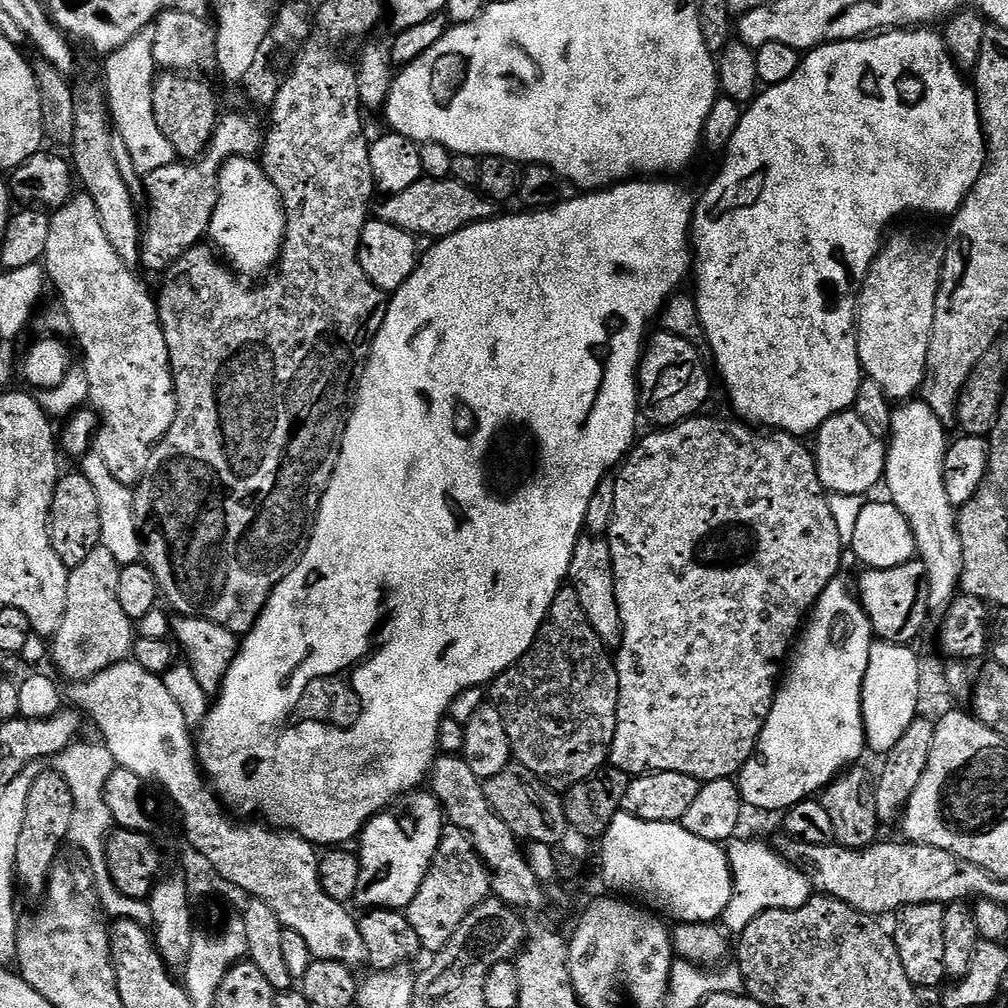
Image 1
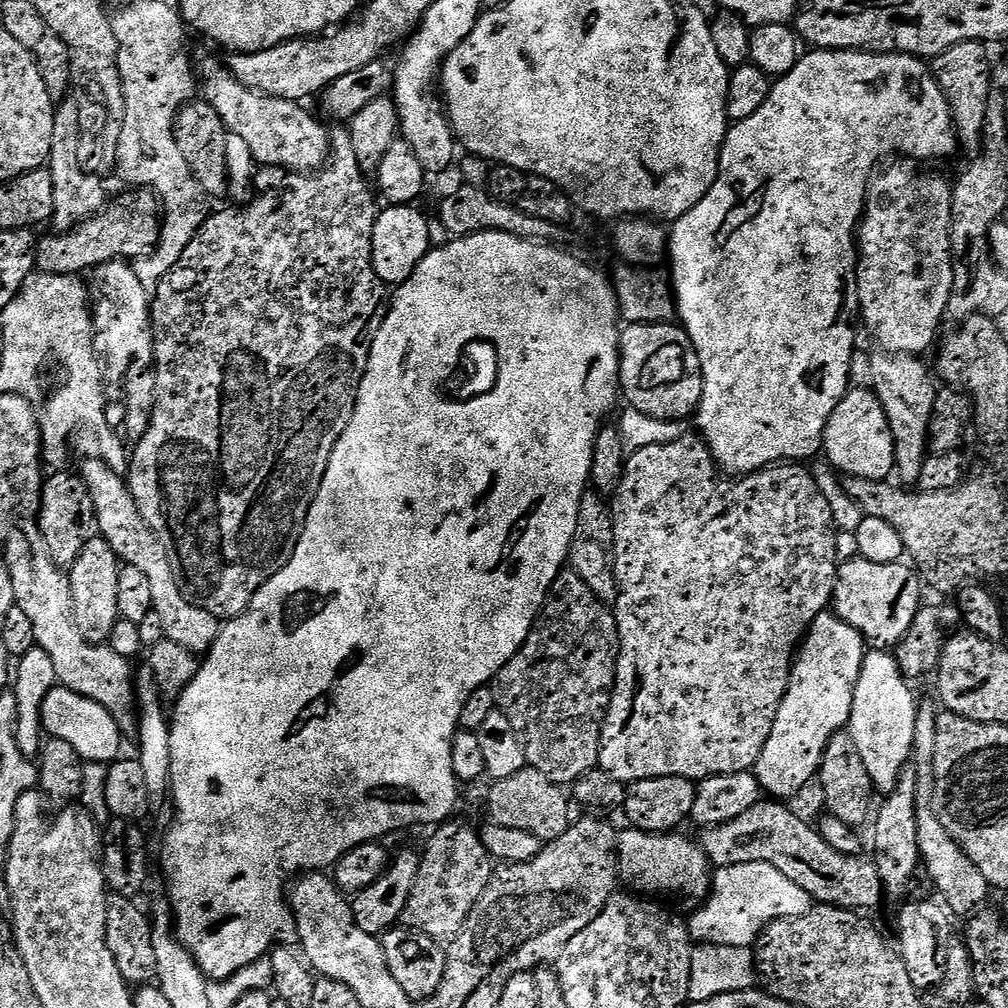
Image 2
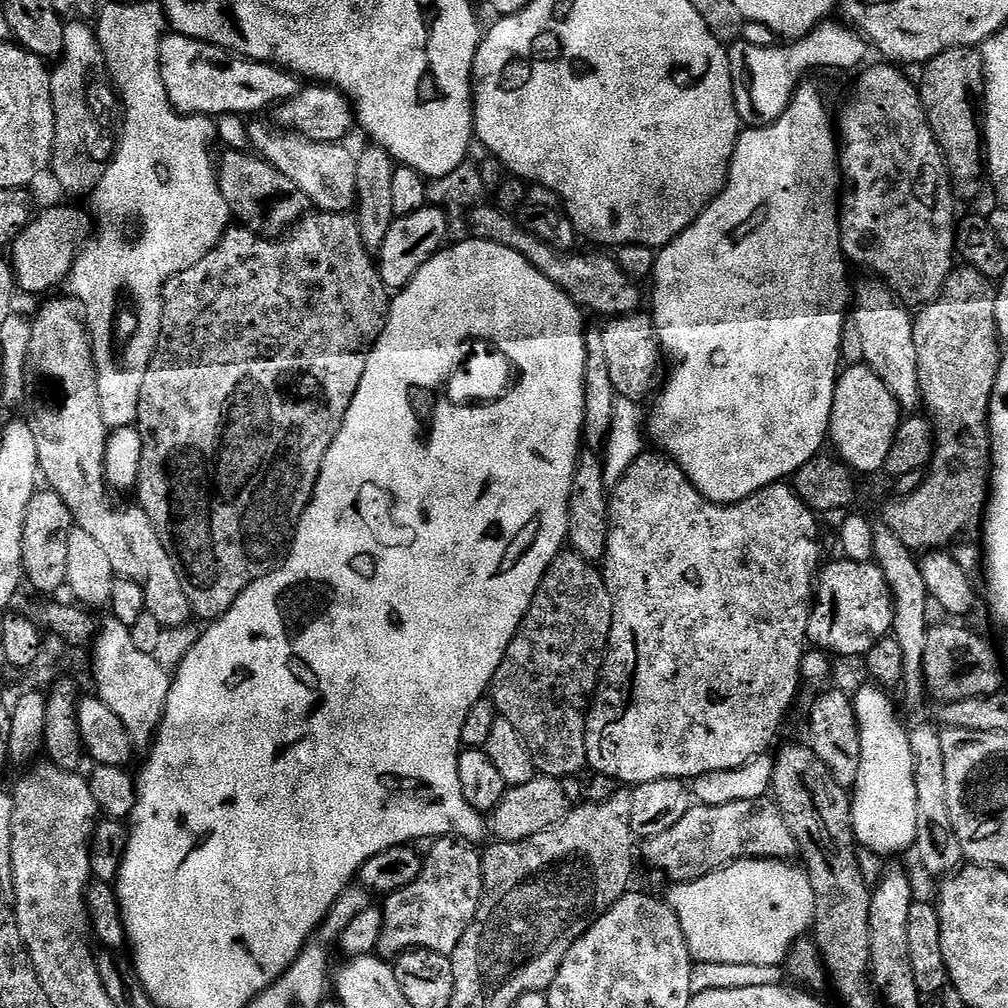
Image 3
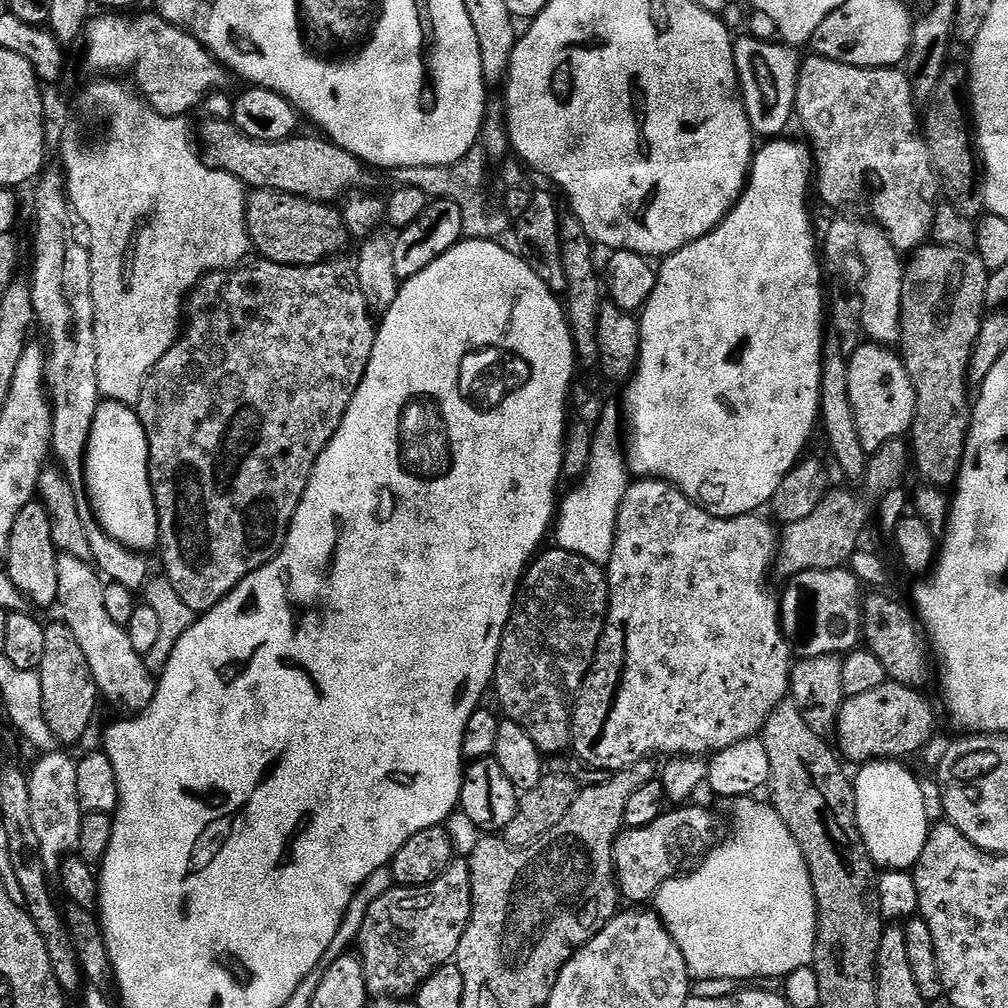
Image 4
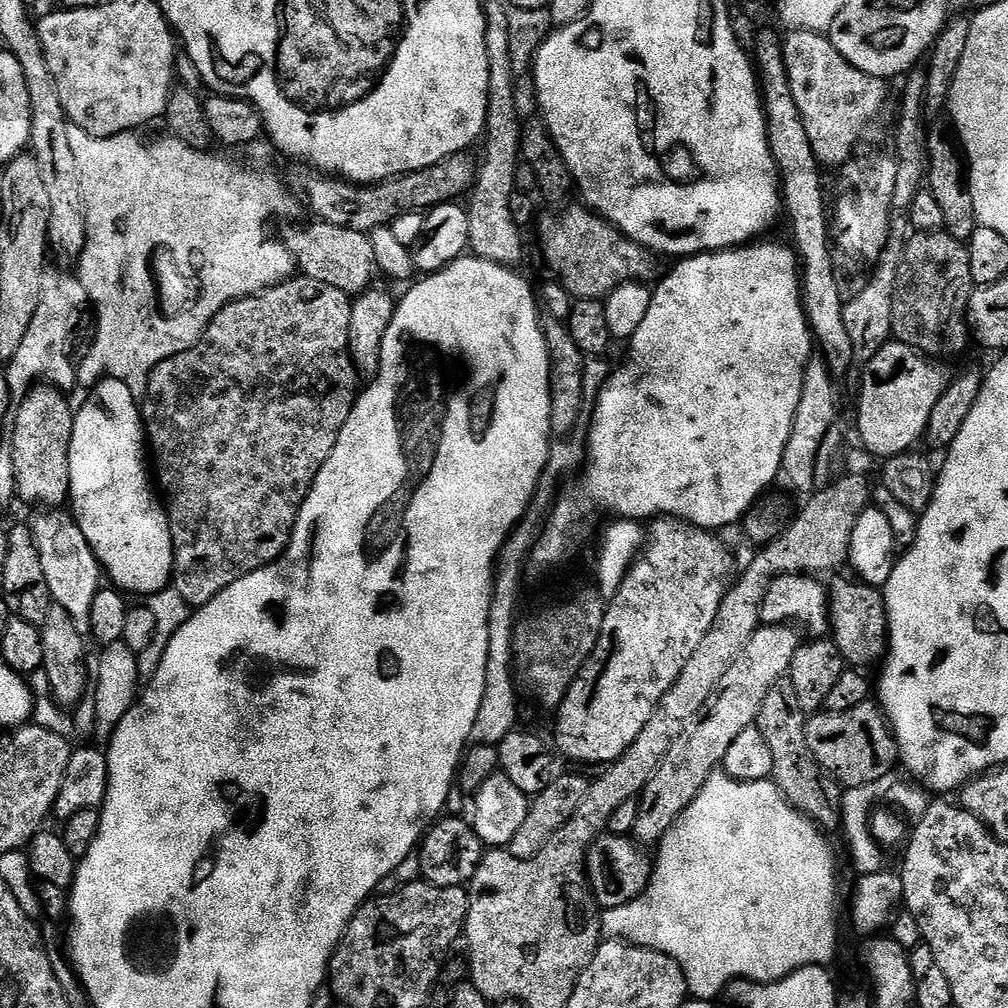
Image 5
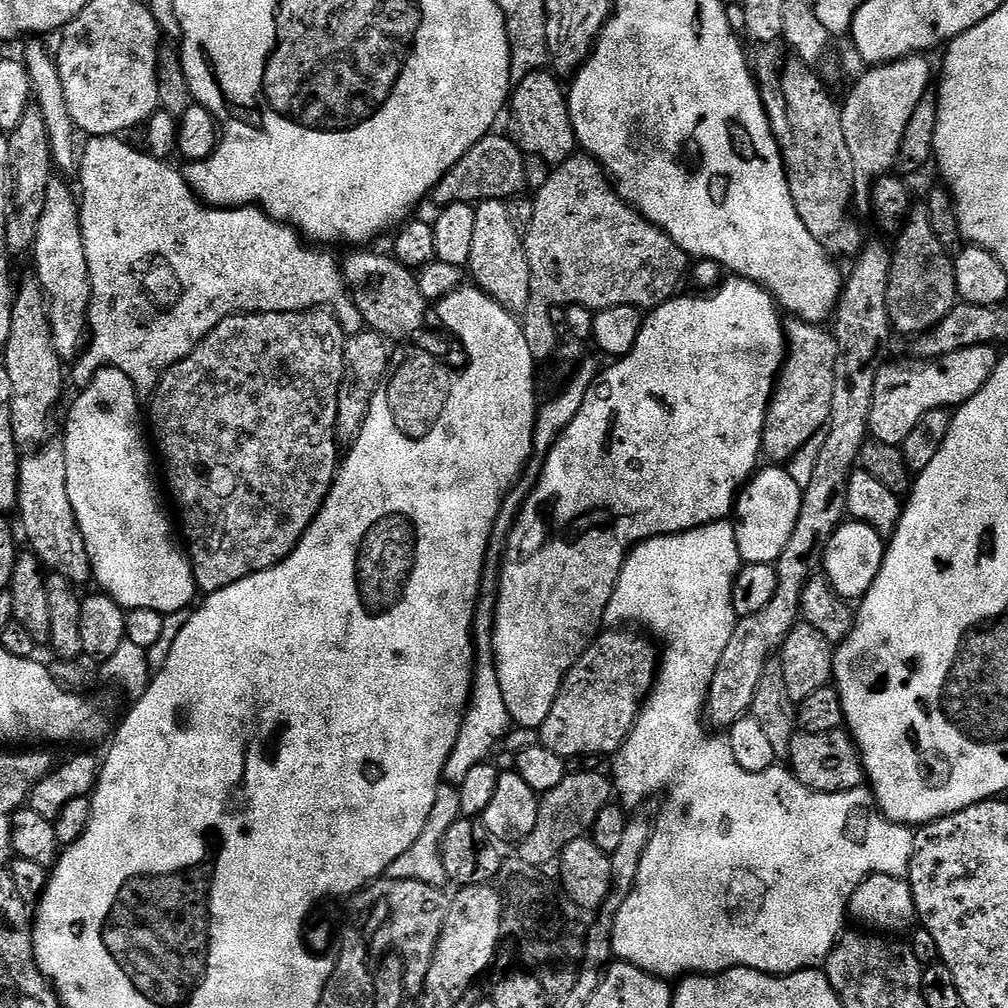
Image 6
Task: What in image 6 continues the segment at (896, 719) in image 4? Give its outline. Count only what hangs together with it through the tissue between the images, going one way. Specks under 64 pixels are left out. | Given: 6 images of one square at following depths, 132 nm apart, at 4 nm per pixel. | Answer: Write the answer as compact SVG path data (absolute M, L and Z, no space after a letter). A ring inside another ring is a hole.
M797 731L792 737L788 747L787 763L790 765L790 771L796 777L802 786L806 786L815 792L825 792L834 794L835 792L845 792L861 787L865 783L866 773L864 770L864 759L860 757L860 749L856 747L855 740L847 731L839 732L801 732Z

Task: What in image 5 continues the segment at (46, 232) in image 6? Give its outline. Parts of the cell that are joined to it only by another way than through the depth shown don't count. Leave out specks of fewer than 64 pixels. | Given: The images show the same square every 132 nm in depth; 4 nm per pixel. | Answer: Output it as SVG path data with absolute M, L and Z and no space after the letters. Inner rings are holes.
M75 275L51 277L50 282L45 283L42 290L42 298L38 302L38 314L30 321L30 327L26 334L26 339L22 342L22 347L14 353L14 358L7 361L6 371L8 373L8 391L13 397L22 398L30 389L43 382L51 384L54 388L59 388L61 392L71 393L72 387L78 384L78 364L72 361L72 339L76 336L76 327L80 324L80 319L84 316L84 307L89 307L88 292L84 284Z

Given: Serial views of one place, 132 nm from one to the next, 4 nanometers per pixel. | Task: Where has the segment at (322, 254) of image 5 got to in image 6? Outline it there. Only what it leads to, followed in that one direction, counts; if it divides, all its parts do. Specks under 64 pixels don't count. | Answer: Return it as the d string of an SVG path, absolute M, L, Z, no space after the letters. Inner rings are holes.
M352 250L342 260L344 282L353 302L358 306L365 325L371 331L381 332L392 342L408 342L424 328L424 311L429 311L429 301L424 299L417 273L400 263L395 255L383 256L380 252Z

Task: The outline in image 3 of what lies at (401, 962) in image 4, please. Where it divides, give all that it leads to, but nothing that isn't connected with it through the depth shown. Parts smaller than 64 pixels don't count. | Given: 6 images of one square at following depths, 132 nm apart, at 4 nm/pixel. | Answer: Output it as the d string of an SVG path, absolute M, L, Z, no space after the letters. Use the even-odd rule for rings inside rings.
M440 838L437 839L431 847L432 846L433 848L429 850L428 856L426 852L426 855L423 857L424 865L418 874L418 878L414 882L410 882L410 886L406 886L402 890L391 893L391 895L385 899L388 901L386 901L385 904L382 904L384 917L382 918L382 930L380 937L378 938L378 946L375 950L375 955L381 958L395 958L402 955L403 952L413 952L415 948L425 948L431 952L437 952L443 956L451 957L452 951L454 951L454 949L458 946L458 942L462 942L462 934L466 934L466 930L474 922L476 911L480 905L480 900L484 897L484 875L482 874L481 853L479 851L475 852L475 850L472 849L475 847L469 846L467 843L461 842L456 838Z

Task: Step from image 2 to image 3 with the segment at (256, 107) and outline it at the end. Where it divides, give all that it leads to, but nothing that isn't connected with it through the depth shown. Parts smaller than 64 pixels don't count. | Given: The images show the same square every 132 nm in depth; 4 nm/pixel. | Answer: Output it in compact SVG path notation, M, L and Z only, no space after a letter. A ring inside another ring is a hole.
M249 123L247 129L248 143L260 159L286 174L315 211L347 213L355 205L356 158L353 149L344 148L348 146L343 143L319 144L275 126L267 128L264 124Z

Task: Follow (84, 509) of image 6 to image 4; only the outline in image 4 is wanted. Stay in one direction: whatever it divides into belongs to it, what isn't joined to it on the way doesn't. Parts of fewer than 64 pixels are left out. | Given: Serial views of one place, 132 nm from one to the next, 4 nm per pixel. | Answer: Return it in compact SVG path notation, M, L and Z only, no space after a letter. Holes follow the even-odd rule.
M104 400L94 414L94 426L88 439L88 456L84 459L86 495L104 532L112 540L148 554L160 543L158 514L148 473L146 430L135 407Z

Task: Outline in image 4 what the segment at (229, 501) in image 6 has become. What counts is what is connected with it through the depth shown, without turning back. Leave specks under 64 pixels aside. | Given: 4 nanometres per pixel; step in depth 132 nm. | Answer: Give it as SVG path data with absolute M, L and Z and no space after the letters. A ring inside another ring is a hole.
M263 258L257 259L257 261L257 264L249 263L247 266L237 266L231 270L209 272L207 276L203 276L196 283L196 287L192 289L186 300L188 325L186 323L183 325L182 335L177 339L176 344L156 363L154 370L146 378L146 382L142 386L142 394L140 395L139 402L134 405L137 414L140 416L142 426L146 430L148 473L150 474L150 482L152 483L156 513L158 514L158 534L160 535L158 553L160 552L161 558L164 559L162 572L174 586L174 590L178 590L178 598L182 598L182 602L186 602L186 606L190 606L190 610L194 610L197 614L208 612L218 602L222 602L224 597L230 595L247 576L254 574L262 566L266 566L284 549L284 543L288 537L292 519L302 502L302 494L306 494L306 486L310 482L310 474L314 470L318 458L334 438L334 434L338 430L338 426L342 422L342 418L346 414L346 410L350 406L350 402L354 398L354 394L366 374L368 363L370 362L370 354L374 350L374 342L376 341L377 325L374 323L374 320L372 324L372 319L374 319L373 313L370 311L366 298L362 294L362 286L358 286L358 274L356 273L355 267L349 261L347 264L344 258L329 258L322 261L321 264L307 264L301 268L293 264L275 264L273 260L265 260Z

